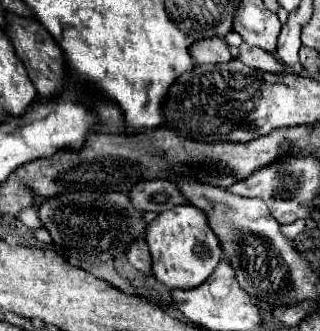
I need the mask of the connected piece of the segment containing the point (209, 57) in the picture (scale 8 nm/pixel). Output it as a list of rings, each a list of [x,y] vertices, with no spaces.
[[[220,37],[198,39],[198,43],[190,47],[190,55],[194,55],[196,63],[224,63],[232,59],[226,41]]]

